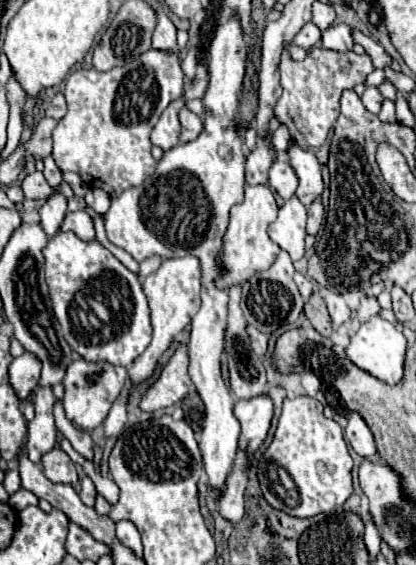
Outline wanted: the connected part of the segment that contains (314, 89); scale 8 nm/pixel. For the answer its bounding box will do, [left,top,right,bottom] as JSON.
[273,46,375,150]

